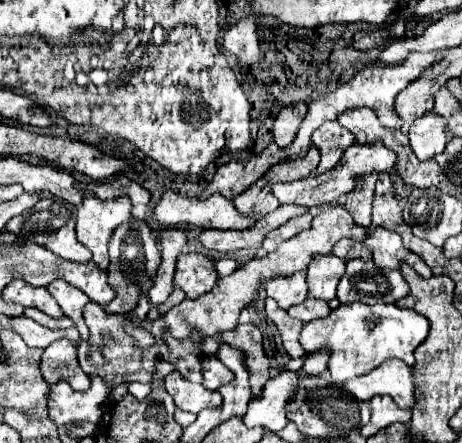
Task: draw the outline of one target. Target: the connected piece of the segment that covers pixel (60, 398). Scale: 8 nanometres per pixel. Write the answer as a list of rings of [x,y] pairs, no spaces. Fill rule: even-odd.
[[[89,376],[91,386],[85,392],[75,392],[67,382],[59,382],[55,388],[49,390],[49,414],[57,426],[75,422],[75,420],[89,420],[99,424],[103,416],[103,404],[109,398],[111,386],[99,376]]]

